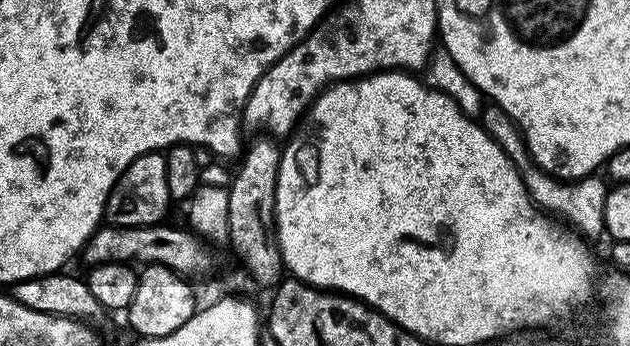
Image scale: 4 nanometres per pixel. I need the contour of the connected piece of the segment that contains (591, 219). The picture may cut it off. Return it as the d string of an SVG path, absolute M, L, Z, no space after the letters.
M489 103L483 109L482 127L490 134L490 138L494 138L494 142L498 142L498 146L502 146L506 158L510 158L510 162L518 170L518 174L537 209L543 210L553 217L561 216L565 220L565 222L563 221L565 225L571 226L587 239L596 238L605 233L604 211L606 210L606 198L610 191L610 184L603 175L583 176L581 180L559 180L558 177L551 176L546 170L542 170L535 164L528 154L524 136L516 127L515 122L494 103Z

